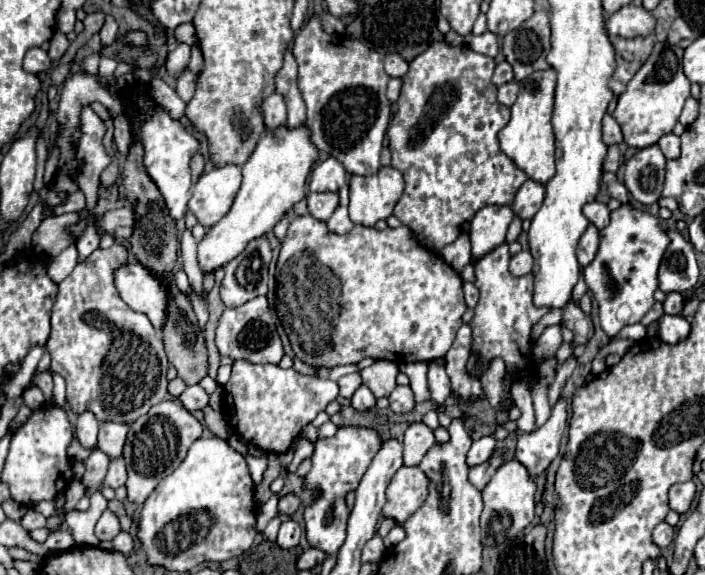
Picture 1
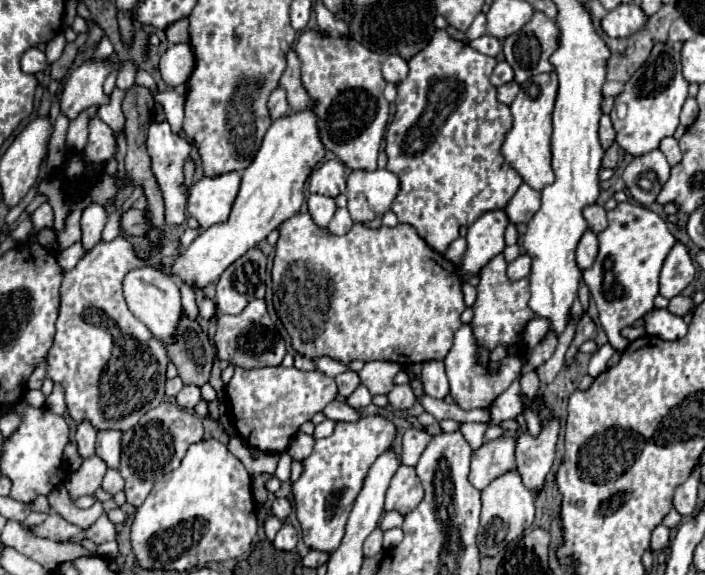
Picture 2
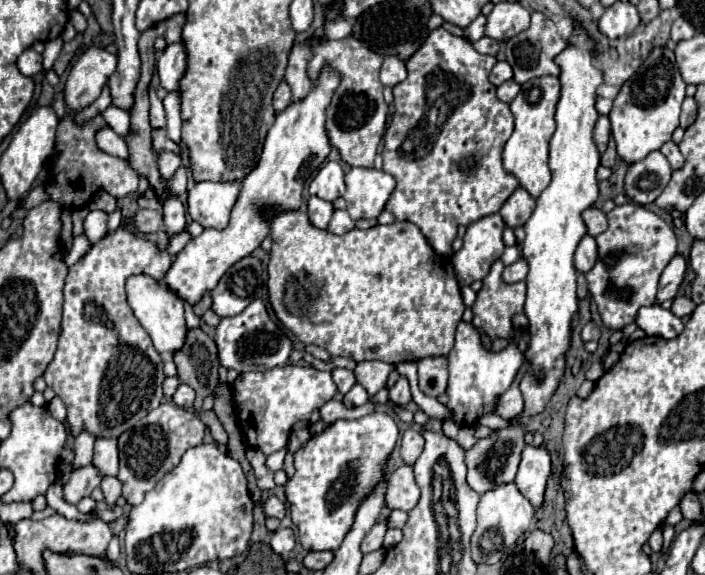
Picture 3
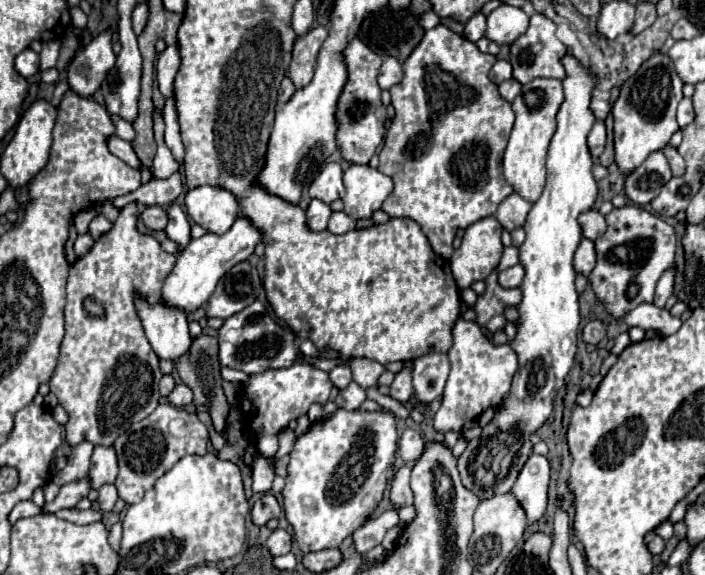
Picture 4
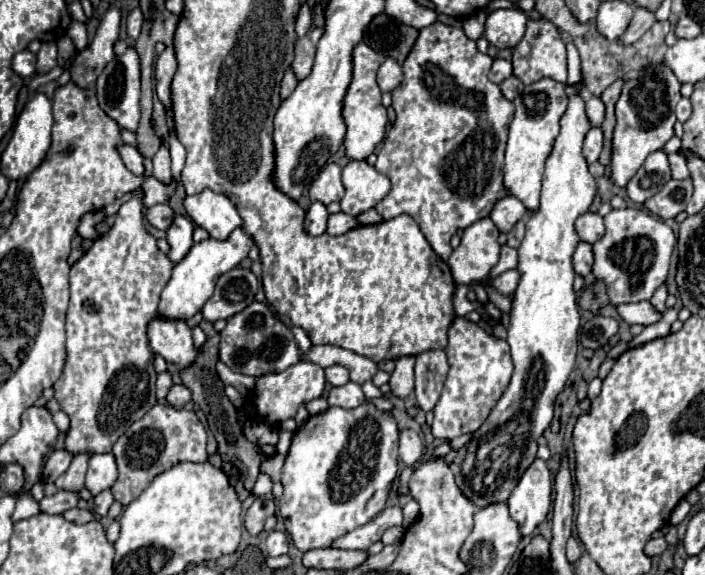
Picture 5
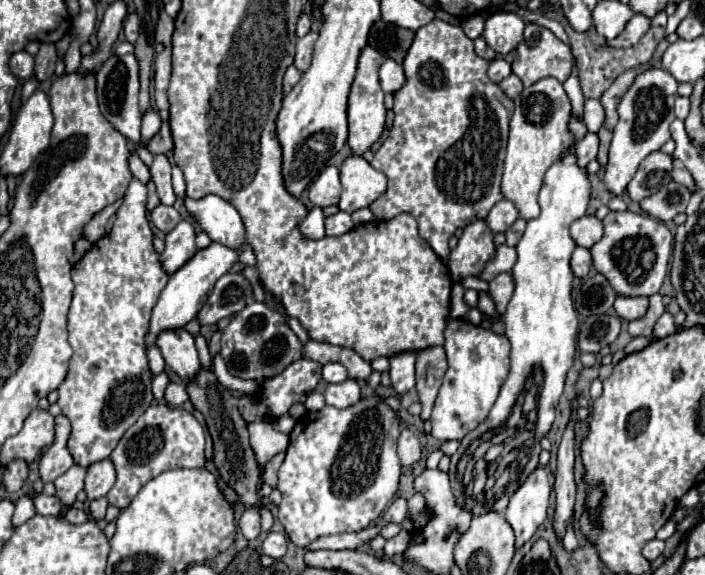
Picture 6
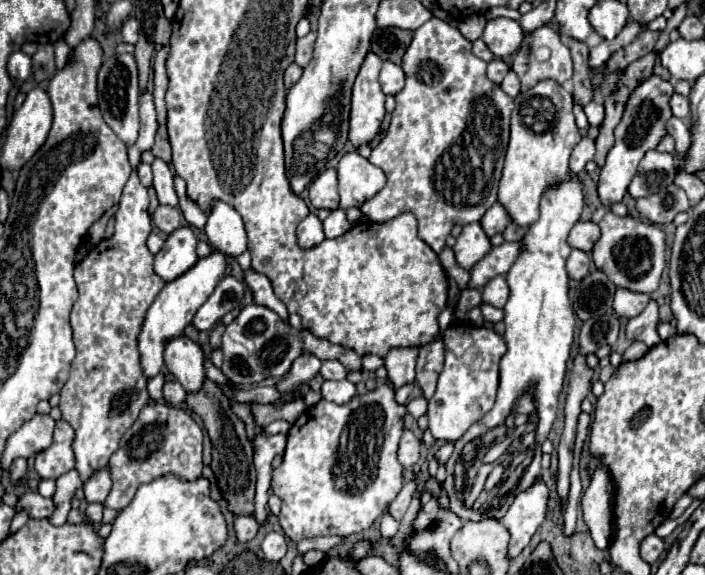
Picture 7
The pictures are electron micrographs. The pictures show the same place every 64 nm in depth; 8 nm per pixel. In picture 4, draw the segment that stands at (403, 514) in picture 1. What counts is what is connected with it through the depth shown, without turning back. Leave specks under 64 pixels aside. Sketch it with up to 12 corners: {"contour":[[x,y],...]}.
{"contour":[[412,466],[394,474],[390,500],[396,508],[414,502],[410,490]]}

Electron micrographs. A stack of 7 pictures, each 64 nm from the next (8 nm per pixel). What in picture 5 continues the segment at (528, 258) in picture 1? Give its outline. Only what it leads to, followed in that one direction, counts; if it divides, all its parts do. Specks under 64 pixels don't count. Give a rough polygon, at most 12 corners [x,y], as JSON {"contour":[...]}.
{"contour":[[506,270],[492,280],[500,294],[512,296],[518,280],[518,270]]}

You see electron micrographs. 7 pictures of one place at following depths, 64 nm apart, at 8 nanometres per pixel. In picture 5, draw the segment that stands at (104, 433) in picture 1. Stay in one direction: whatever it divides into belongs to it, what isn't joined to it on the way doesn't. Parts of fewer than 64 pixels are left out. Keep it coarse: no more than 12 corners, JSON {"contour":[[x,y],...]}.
{"contour":[[112,454],[88,460],[86,488],[92,496],[112,488],[118,470]]}

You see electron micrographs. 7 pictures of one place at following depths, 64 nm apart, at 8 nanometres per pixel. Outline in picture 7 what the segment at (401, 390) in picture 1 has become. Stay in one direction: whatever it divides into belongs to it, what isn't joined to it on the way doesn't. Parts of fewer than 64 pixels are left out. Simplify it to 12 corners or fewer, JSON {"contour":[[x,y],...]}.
{"contour":[[392,348],[384,356],[388,380],[414,382],[418,348]]}

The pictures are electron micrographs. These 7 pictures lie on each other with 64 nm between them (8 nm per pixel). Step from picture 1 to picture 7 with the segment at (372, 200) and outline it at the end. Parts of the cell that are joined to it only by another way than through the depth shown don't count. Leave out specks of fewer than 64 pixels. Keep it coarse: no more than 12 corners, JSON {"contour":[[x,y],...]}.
{"contour":[[358,152],[338,162],[340,208],[362,206],[386,176]]}

